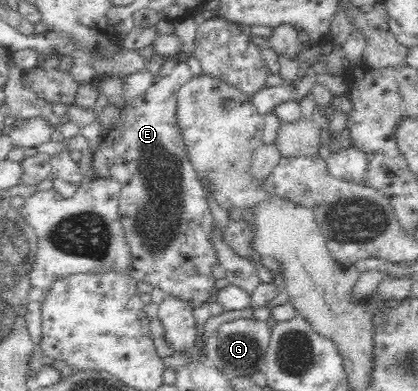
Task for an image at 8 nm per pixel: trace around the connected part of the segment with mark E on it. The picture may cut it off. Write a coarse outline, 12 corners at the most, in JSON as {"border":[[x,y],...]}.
{"border":[[160,59],[93,150],[122,189],[126,273],[193,308],[218,263]]}

